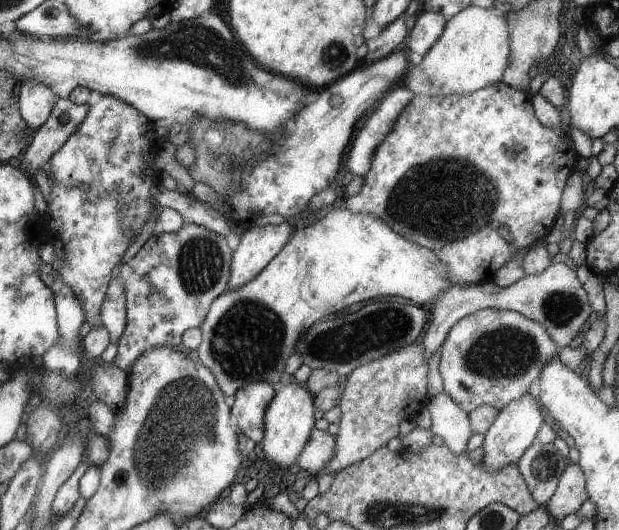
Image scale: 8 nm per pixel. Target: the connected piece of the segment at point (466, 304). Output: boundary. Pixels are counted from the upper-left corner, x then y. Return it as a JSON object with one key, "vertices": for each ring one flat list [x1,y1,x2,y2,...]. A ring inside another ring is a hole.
{"vertices":[[556,263,541,274,528,274,508,287,500,287,493,280,475,284,454,284,443,292,433,303,433,319,424,335,427,356,440,349,449,331,463,317,484,308,514,310,522,312,534,321,541,323,556,343,559,351,566,345,574,345,587,327,588,317,592,317,592,307,588,302,588,293,576,277,576,271,564,263]]}

